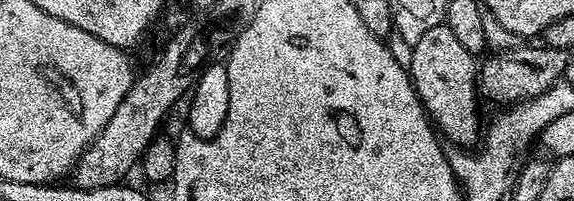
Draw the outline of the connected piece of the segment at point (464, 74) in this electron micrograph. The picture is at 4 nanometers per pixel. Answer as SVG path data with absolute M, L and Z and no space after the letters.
M444 23L426 31L409 51L411 51L410 61L408 60L410 81L422 100L422 106L426 108L426 116L437 126L441 136L449 144L473 146L473 141L477 142L480 137L480 129L478 133L480 65L479 62L474 62L477 61L475 54L470 53L468 47L463 47Z

